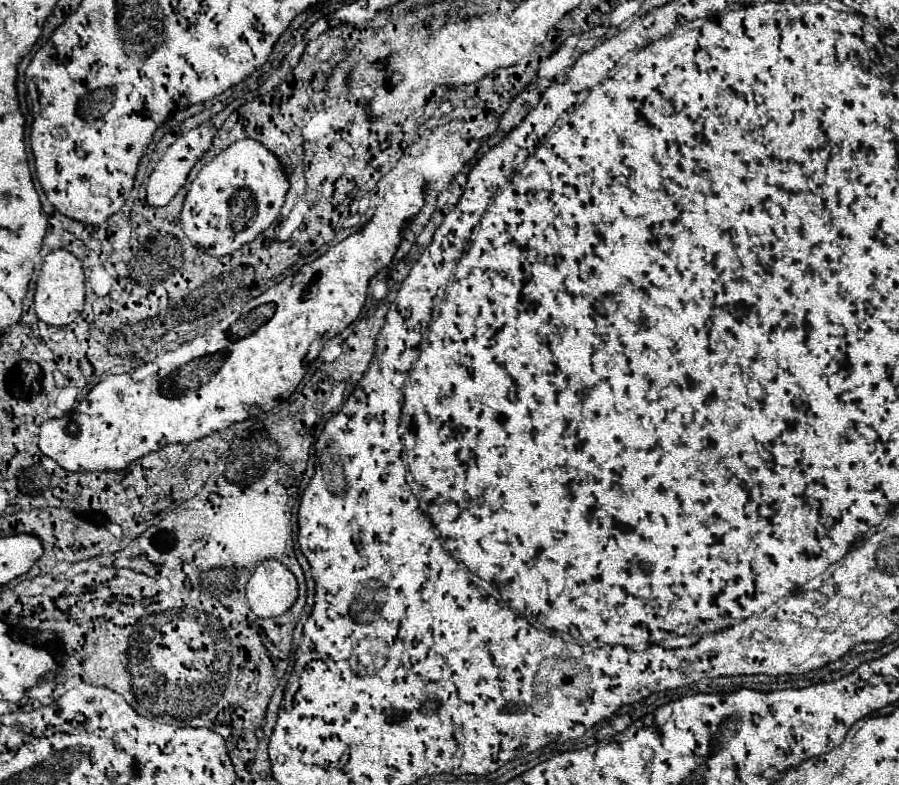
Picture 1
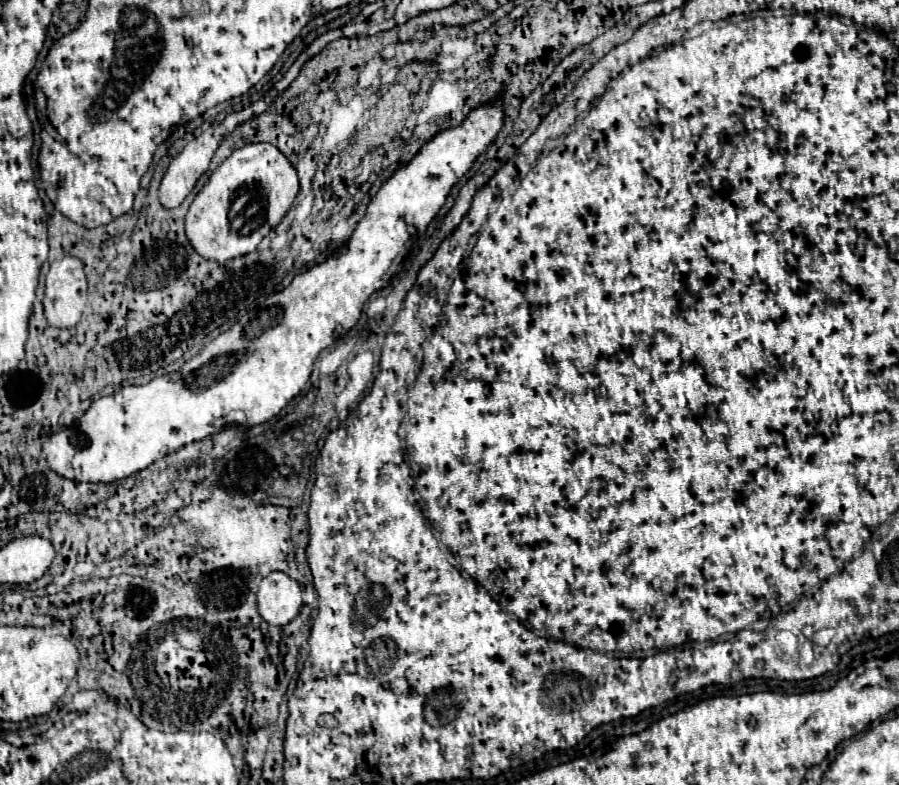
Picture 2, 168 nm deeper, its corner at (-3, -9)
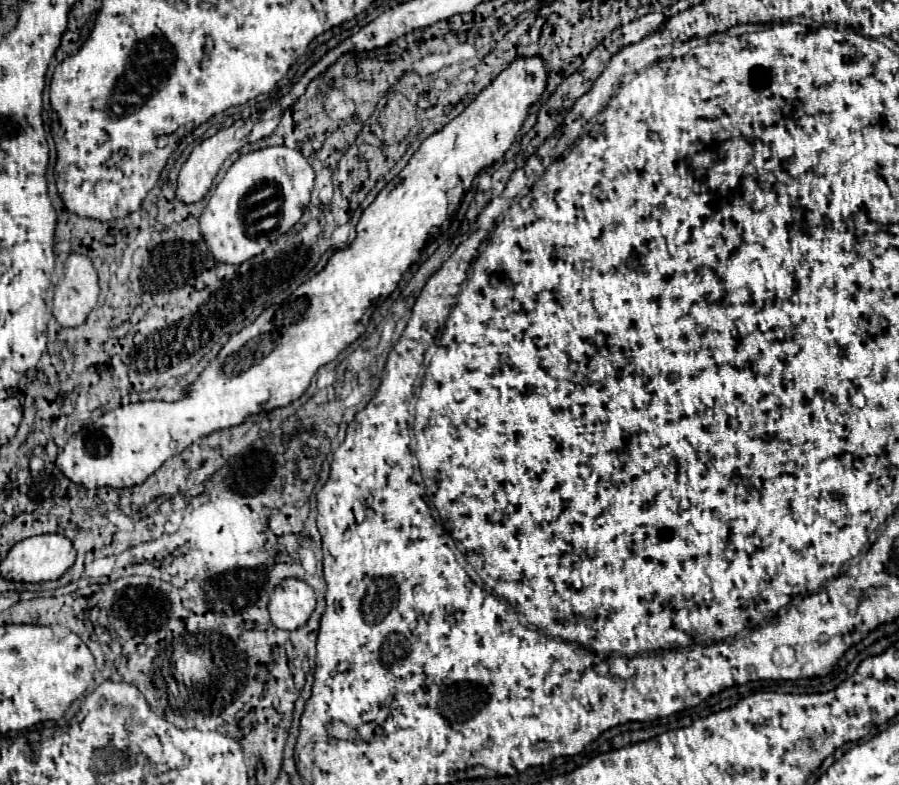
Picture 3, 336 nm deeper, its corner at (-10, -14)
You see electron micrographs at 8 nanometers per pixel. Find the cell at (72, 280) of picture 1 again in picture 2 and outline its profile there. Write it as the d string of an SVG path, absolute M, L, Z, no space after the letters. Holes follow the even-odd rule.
M74 256L54 260L46 274L44 318L54 328L74 328L84 312L88 284L82 262Z

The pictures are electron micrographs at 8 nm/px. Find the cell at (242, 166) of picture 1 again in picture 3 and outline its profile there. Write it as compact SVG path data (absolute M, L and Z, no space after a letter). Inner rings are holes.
M272 146L251 151L247 155L241 155L225 173L225 177L215 187L213 195L207 201L207 207L201 215L201 233L209 247L209 251L215 255L215 259L231 265L241 265L243 261L263 253L269 243L281 235L285 235L303 215L305 207L309 205L311 189L315 181L315 171L309 165L309 161L303 157L299 149L289 147Z

